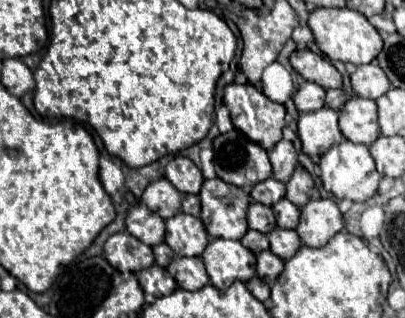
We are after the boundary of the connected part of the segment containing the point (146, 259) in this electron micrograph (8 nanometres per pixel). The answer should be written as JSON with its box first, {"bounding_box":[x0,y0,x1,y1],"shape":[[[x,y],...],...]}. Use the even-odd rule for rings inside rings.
{"bounding_box":[104,232,154,272],"shape":[[[118,232],[112,234],[104,244],[104,258],[122,272],[138,272],[154,264],[152,248],[134,238],[132,234]]]}

